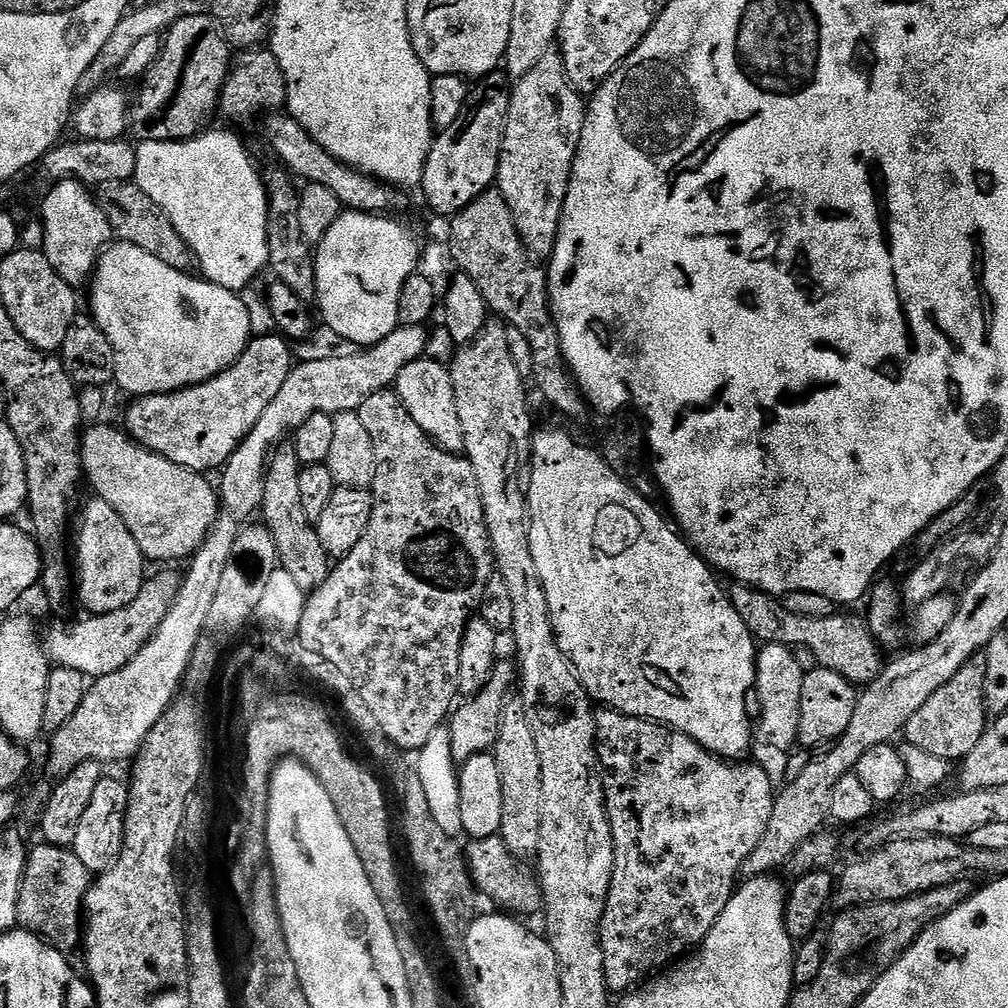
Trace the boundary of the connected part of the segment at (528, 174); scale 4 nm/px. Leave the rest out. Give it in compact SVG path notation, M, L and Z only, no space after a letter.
M559 51L542 54L530 74L512 84L495 187L506 198L529 257L544 262L556 248L572 167L582 138L586 100L568 80Z

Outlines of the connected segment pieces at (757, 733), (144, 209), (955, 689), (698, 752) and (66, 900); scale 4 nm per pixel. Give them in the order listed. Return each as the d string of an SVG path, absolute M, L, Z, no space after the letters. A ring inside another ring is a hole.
M765 644L757 651L754 696L760 699L760 721L754 724L754 740L759 747L761 744L764 748L784 753L797 747L804 675L804 668L798 666L795 651L785 644Z
M134 182L106 184L99 189L98 203L102 214L106 216L117 241L133 244L146 250L146 254L154 254L166 266L174 266L174 270L188 272L190 253L186 242L174 230L174 226L166 218L166 214L150 197L142 194L142 190Z
M983 654L975 656L910 722L905 726L902 736L907 743L918 746L918 750L926 750L934 754L934 758L946 758L953 762L963 761L964 757L978 746L978 738L982 738L985 728L990 723L990 713L984 704L984 687L986 686L986 658Z
M615 710L596 712L596 753L600 756L604 777L604 805L608 807L608 821L612 823L612 837L616 843L616 869L612 875L608 905L602 918L600 941L604 951L608 991L613 994L624 994L635 989L641 981L651 977L657 970L671 965L689 950L703 944L706 934L710 934L714 922L718 922L722 910L726 910L730 902L738 884L736 875L738 877L741 875L746 858L754 854L754 850L766 834L766 826L770 826L770 814L774 810L776 792L774 787L772 788L772 780L768 777L766 769L759 768L756 764L744 764L748 762L729 762L706 751L701 744L694 742L694 738L676 731L675 728L658 724L654 720L640 720L637 716L624 716Z
M43 842L37 843L37 848L34 847L29 851L28 861L24 863L24 877L22 878L22 886L20 887L20 893L18 894L18 914L16 915L16 923L25 932L34 932L37 936L48 941L49 944L53 944L59 952L65 954L72 954L72 951L79 949L82 944L82 909L84 907L84 895L92 887L92 881L94 879L93 873L86 870L86 866L82 866L82 861L73 854L71 848L59 848L53 844L45 844Z

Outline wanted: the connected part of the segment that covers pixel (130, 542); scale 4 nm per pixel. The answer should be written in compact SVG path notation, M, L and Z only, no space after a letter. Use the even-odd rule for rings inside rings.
M92 498L81 512L79 509L78 519L74 524L74 544L75 540L74 580L78 585L78 592L80 588L80 600L84 603L85 613L101 616L110 614L110 610L122 610L122 606L130 606L130 602L138 598L138 590L142 590L146 579L146 557L142 554L138 542L134 542L134 534L130 534L126 522L122 522L118 510L114 510L114 506L110 506L105 500Z

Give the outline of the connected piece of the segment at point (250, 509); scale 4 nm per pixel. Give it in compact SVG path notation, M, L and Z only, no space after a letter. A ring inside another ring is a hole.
M409 324L397 326L382 342L365 347L363 350L353 351L356 352L353 356L328 356L325 360L308 360L305 364L297 363L293 367L286 382L282 382L282 390L274 394L274 402L270 402L270 406L262 410L262 418L258 418L254 430L246 434L238 450L234 450L232 457L224 463L219 473L220 484L218 480L220 512L216 515L216 520L212 523L212 528L208 531L208 537L202 542L202 546L187 561L188 573L185 574L184 580L182 576L179 581L176 600L170 606L166 618L162 618L162 626L158 626L156 633L148 639L147 646L138 650L135 658L126 666L122 666L122 670L92 680L82 706L78 706L78 714L74 714L74 718L70 718L70 722L63 724L51 737L52 768L56 774L69 772L83 760L128 762L135 757L144 744L145 738L150 734L150 730L154 730L162 714L166 714L166 710L181 691L184 676L190 666L190 658L201 636L205 635L206 618L210 614L210 605L218 595L218 585L223 571L226 570L226 562L230 562L230 550L234 550L234 538L238 538L240 531L257 515L262 502L264 471L268 468L269 456L277 446L285 443L295 433L298 426L302 426L302 422L306 422L306 418L310 418L310 414L325 412L327 416L333 417L338 412L355 412L360 409L362 402L366 402L366 398L370 398L370 394L383 392L389 386L395 385L401 370L427 353L424 351L428 348L428 330L424 326Z

